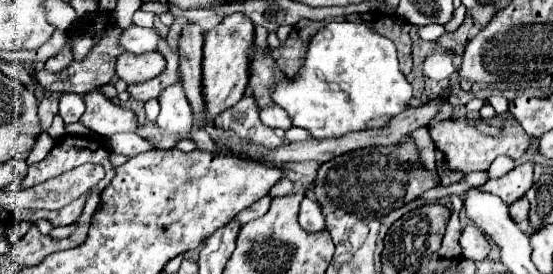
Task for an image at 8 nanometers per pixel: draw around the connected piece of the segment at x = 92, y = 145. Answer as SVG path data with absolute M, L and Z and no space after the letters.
M66 136L60 144L56 144L50 154L40 162L28 168L22 186L32 187L50 178L59 176L66 170L82 166L86 162L102 164L106 170L104 180L100 182L100 190L104 190L114 178L114 166L108 160L108 150L104 144L90 136Z

